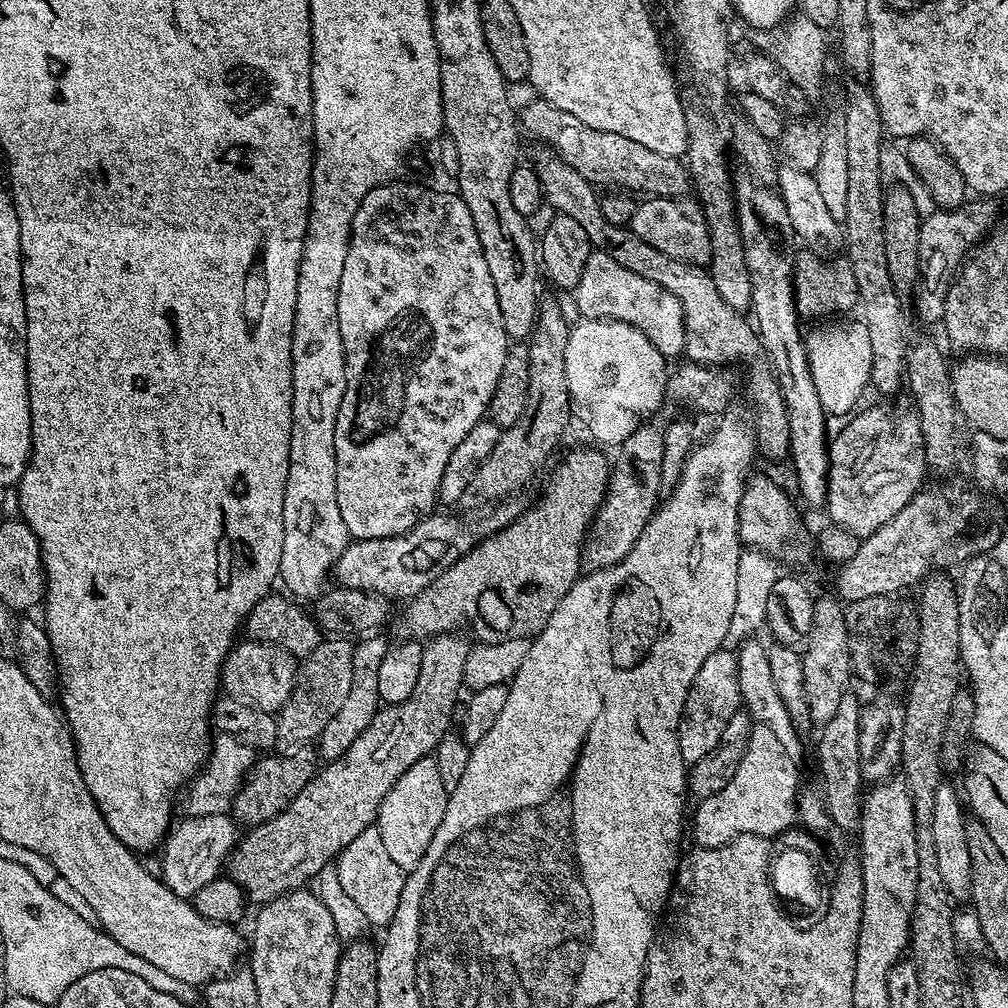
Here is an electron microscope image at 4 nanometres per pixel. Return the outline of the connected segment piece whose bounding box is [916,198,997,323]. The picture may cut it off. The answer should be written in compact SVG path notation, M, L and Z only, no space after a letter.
M976 198L976 201L967 201L958 208L939 209L931 211L920 223L919 230L919 284L916 288L916 310L919 316L926 322L939 323L944 316L946 294L952 285L953 279L963 262L970 254L970 249L979 244L997 223L996 208L989 199Z

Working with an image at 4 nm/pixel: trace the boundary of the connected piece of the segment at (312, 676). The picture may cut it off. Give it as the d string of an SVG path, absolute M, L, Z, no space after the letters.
M324 638L310 655L299 661L290 698L286 698L276 716L276 744L281 749L311 745L322 734L326 722L338 714L354 678L353 647L353 641L348 638Z

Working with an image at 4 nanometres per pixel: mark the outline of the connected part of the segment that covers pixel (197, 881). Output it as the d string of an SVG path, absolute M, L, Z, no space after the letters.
M206 814L205 816L188 816L169 831L163 845L164 857L160 860L159 875L164 885L175 896L191 898L195 892L202 890L206 882L221 875L226 861L236 847L238 824L228 814Z

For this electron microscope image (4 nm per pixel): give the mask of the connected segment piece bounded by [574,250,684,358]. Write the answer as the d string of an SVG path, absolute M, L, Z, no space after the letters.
M592 250L586 258L574 297L579 315L584 318L617 320L636 327L665 358L680 356L684 351L684 315L680 303L662 286L618 266L611 252Z

